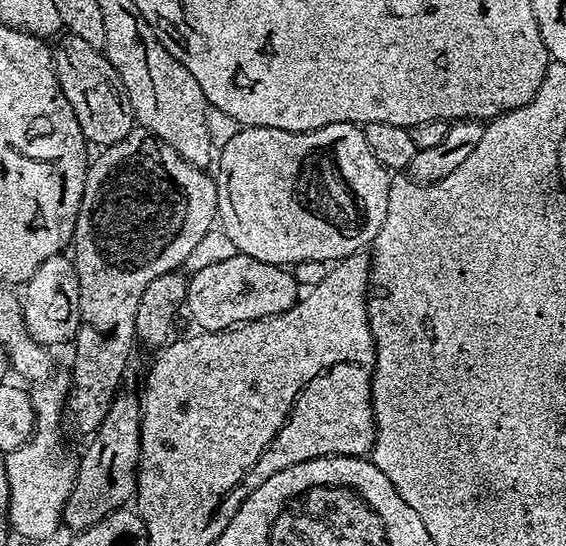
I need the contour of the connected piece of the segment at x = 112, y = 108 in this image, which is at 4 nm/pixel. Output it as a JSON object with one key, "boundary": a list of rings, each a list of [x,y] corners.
{"boundary":[[[68,34],[61,38],[57,48],[55,44],[52,49],[53,65],[59,78],[59,90],[63,90],[63,98],[71,102],[71,110],[75,110],[75,118],[79,118],[79,130],[83,130],[90,145],[110,148],[115,142],[123,142],[123,138],[131,134],[135,121],[131,98],[127,98],[127,90],[123,86],[123,78],[119,78],[119,70],[115,70],[104,51],[91,46],[91,42]]]}

